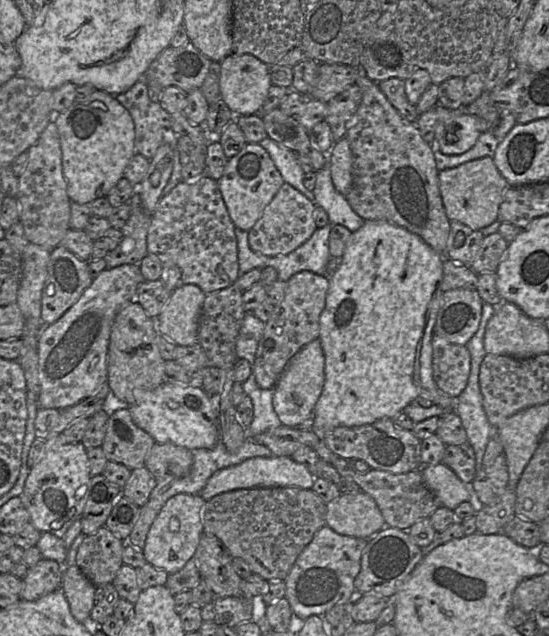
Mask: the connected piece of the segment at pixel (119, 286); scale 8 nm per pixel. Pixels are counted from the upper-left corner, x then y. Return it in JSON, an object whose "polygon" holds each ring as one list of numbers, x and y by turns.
{"polygon":[[123,264,101,271,93,278,79,300,56,322,45,325,38,338,39,408,62,409,71,407,93,395,107,382,107,355,111,328,118,312,128,303,136,301,138,286,145,281,139,264]]}

